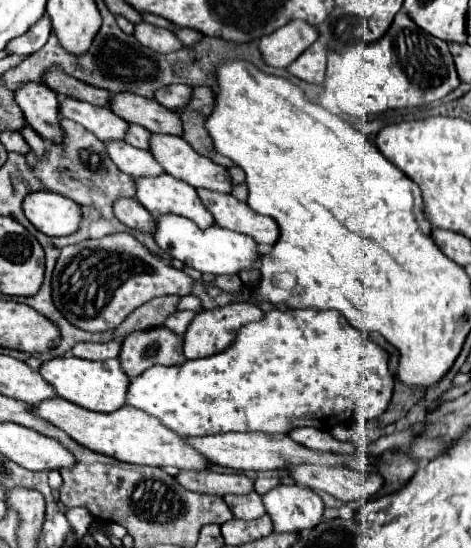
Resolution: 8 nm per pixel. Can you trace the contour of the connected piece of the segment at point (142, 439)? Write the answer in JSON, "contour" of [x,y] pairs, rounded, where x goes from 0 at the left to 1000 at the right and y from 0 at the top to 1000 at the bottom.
{"contour":[[[132,724],[93,728],[81,739],[68,739],[68,754],[115,779],[132,783],[140,794],[149,794],[161,808],[174,816],[242,834],[263,845],[293,845],[293,849],[369,849],[378,856],[437,856],[446,845],[412,823],[403,812],[391,808],[382,794],[352,783],[331,761],[310,757],[297,746],[285,746],[276,739],[259,739],[255,746],[238,754],[204,754],[174,746],[149,732],[136,732]]]}

